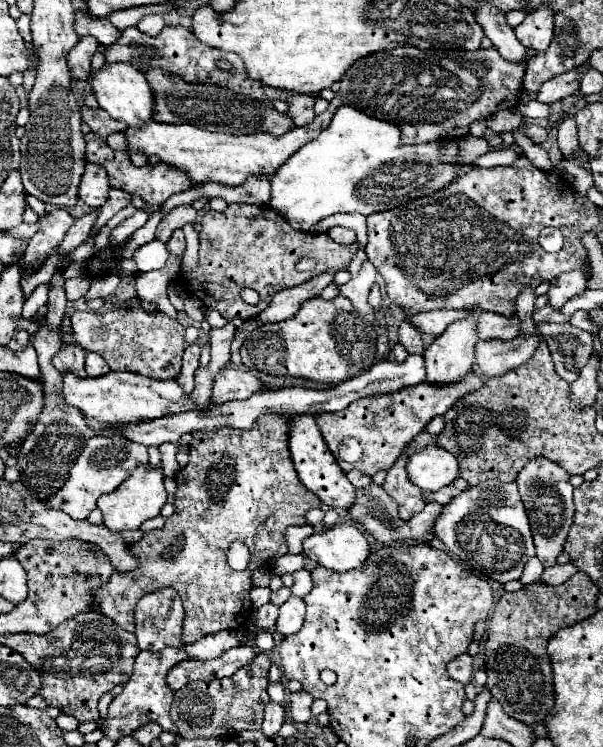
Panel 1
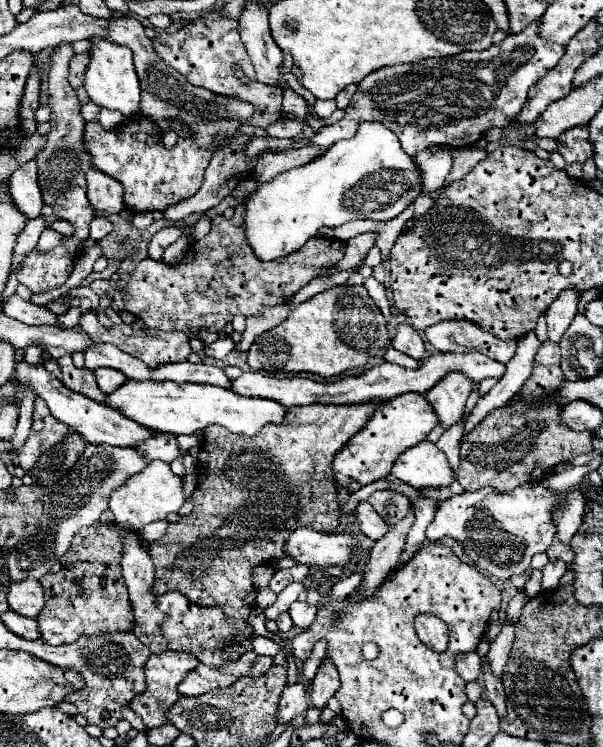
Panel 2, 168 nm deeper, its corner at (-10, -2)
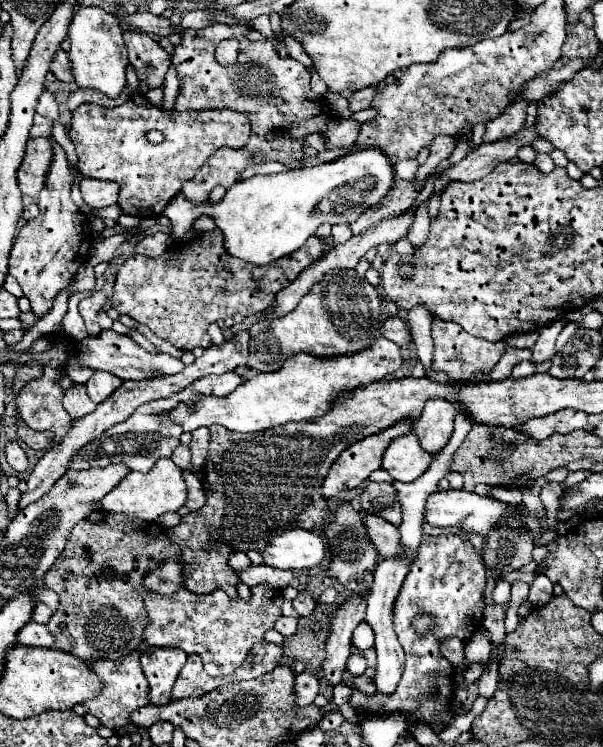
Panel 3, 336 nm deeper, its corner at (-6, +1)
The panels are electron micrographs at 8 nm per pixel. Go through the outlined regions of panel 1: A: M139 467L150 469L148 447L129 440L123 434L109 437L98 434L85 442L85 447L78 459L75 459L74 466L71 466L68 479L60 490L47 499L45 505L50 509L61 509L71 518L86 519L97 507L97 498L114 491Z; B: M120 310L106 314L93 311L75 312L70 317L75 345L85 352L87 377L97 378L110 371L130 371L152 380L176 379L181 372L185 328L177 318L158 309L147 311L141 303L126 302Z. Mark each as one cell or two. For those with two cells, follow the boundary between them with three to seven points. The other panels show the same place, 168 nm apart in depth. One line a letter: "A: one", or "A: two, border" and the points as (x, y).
A: one
B: two, border (87, 352), (93, 351), (97, 353), (111, 370)

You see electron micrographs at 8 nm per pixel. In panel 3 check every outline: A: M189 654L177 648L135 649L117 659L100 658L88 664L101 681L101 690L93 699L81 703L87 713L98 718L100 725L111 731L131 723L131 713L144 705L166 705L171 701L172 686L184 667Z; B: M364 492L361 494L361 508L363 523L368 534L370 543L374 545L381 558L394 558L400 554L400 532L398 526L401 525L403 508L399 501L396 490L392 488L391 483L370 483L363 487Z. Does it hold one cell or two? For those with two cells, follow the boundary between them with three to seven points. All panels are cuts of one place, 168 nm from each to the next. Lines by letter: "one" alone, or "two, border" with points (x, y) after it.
A: two, border (141, 650), (139, 663), (148, 683), (147, 701), (149, 703)
B: two, border (362, 511), (373, 512), (397, 526)

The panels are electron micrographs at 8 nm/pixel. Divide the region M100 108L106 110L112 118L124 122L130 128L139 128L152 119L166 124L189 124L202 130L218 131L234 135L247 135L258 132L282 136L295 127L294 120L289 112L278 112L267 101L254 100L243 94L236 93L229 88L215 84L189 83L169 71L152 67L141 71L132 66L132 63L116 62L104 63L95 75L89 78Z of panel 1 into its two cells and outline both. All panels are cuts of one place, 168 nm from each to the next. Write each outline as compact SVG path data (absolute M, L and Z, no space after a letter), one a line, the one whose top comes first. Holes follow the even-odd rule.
M104 63L95 75L91 75L89 84L99 107L130 128L139 128L150 123L154 118L154 92L151 90L150 83L146 81L143 71L134 68L132 63Z
M152 67L144 70L154 92L154 120L166 124L189 124L202 130L234 135L258 132L282 136L295 127L289 112L278 112L267 101L254 100L215 84L189 83L169 71Z

